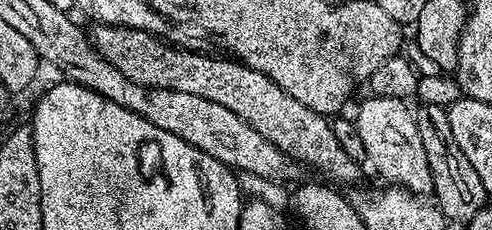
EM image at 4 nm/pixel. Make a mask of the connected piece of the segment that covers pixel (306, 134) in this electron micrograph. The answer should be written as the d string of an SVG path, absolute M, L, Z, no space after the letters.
M103 23L97 24L93 29L95 31L90 31L88 36L94 50L110 62L117 71L124 73L124 77L145 87L176 89L180 93L192 93L196 97L204 97L207 101L217 101L218 104L224 105L224 109L232 109L232 113L236 113L240 121L248 121L248 125L252 125L252 129L256 129L256 133L260 133L264 141L270 141L272 145L276 145L280 153L284 153L303 168L311 167L312 170L327 175L326 179L335 184L354 183L361 177L363 168L356 161L352 161L348 153L344 153L340 141L336 141L331 120L325 115L308 109L308 105L300 105L300 101L296 101L294 97L288 97L288 93L284 93L267 75L253 71L252 68L245 67L230 57L217 59L214 55L201 55L198 51L181 51L180 48L165 43L162 37L148 31L131 27L112 27Z

